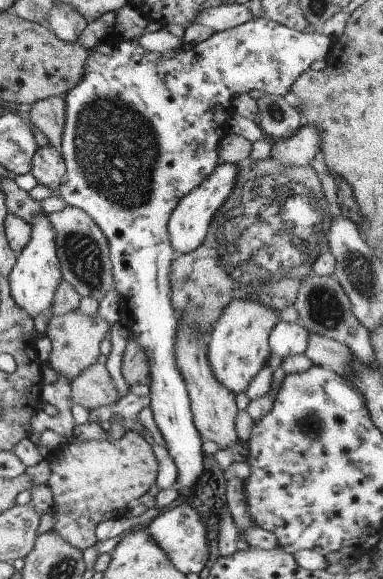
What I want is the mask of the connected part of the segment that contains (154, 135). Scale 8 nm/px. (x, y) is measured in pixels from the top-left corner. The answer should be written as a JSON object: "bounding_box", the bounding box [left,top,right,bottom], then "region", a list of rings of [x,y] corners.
{"bounding_box":[27,18,330,500],"region":[[[253,18],[242,25],[226,31],[215,31],[208,38],[215,38],[215,44],[219,46],[219,56],[215,54],[215,66],[213,66],[213,64],[207,66],[207,60],[201,62],[199,56],[193,52],[195,46],[203,46],[203,42],[207,42],[207,39],[192,45],[191,47],[182,45],[178,49],[173,49],[164,53],[150,53],[141,48],[137,43],[137,40],[117,42],[115,46],[109,46],[109,44],[100,42],[99,45],[96,45],[91,49],[84,64],[83,78],[63,96],[65,103],[65,122],[60,138],[60,146],[63,164],[66,168],[63,178],[64,181],[59,185],[59,188],[56,191],[49,190],[46,186],[36,184],[27,192],[27,195],[37,202],[41,202],[41,200],[45,200],[45,198],[49,198],[49,196],[60,196],[70,207],[77,207],[78,209],[84,210],[93,219],[93,222],[95,222],[95,224],[102,230],[102,233],[107,239],[112,278],[114,280],[112,286],[118,294],[119,309],[124,310],[129,314],[129,318],[133,320],[129,328],[130,337],[133,337],[138,342],[138,345],[145,349],[148,361],[150,362],[150,383],[148,384],[148,387],[151,394],[148,407],[151,409],[155,426],[161,433],[164,447],[169,453],[171,460],[174,462],[176,479],[173,488],[177,490],[179,500],[183,500],[183,497],[186,495],[193,494],[194,486],[199,482],[199,479],[203,474],[203,454],[200,449],[203,441],[201,440],[197,429],[193,426],[187,391],[173,356],[176,333],[176,313],[170,305],[170,288],[167,284],[169,282],[169,280],[167,280],[167,270],[169,270],[169,265],[171,265],[171,261],[175,254],[168,239],[166,224],[168,223],[171,211],[175,208],[179,199],[184,194],[187,194],[192,188],[195,188],[200,182],[203,182],[203,179],[207,178],[207,175],[211,174],[215,165],[218,164],[218,142],[223,136],[230,132],[227,122],[232,114],[231,99],[241,93],[251,92],[251,90],[259,90],[261,93],[270,95],[287,94],[287,92],[290,92],[290,88],[296,81],[296,78],[303,71],[309,69],[312,62],[321,61],[325,58],[330,47],[330,40],[326,36],[323,36],[319,31],[315,33],[296,31],[280,25],[275,21],[264,18]]]}

